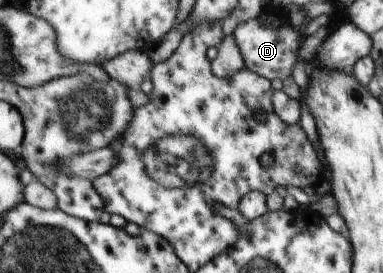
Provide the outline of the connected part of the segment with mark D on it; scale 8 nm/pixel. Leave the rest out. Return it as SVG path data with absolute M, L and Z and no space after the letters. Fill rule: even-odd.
M258 18L247 20L245 24L239 24L233 32L233 38L239 46L239 52L243 56L245 67L251 72L266 79L279 79L284 81L291 76L291 70L299 58L299 49L302 46L302 37L293 30L275 30L273 26L267 26Z

